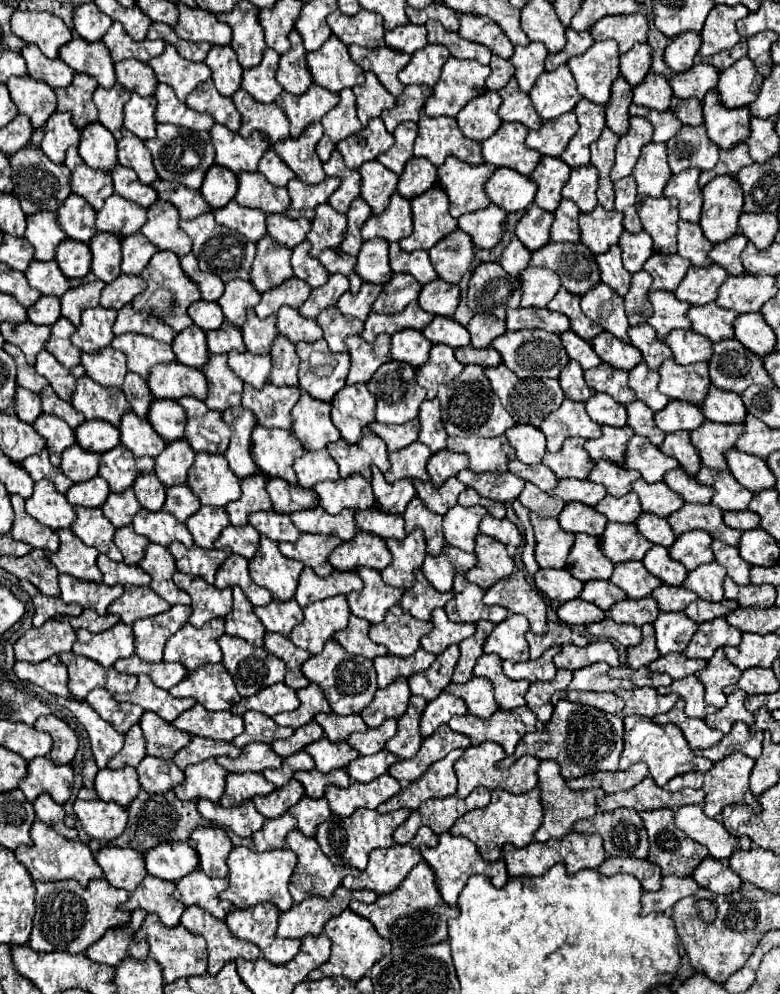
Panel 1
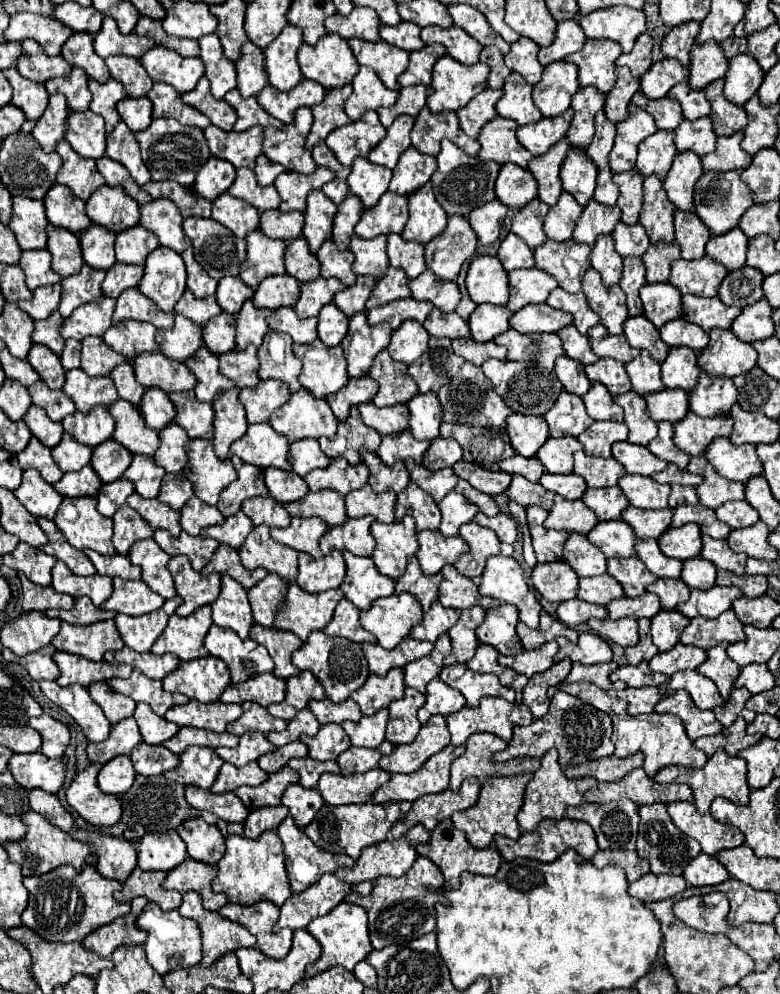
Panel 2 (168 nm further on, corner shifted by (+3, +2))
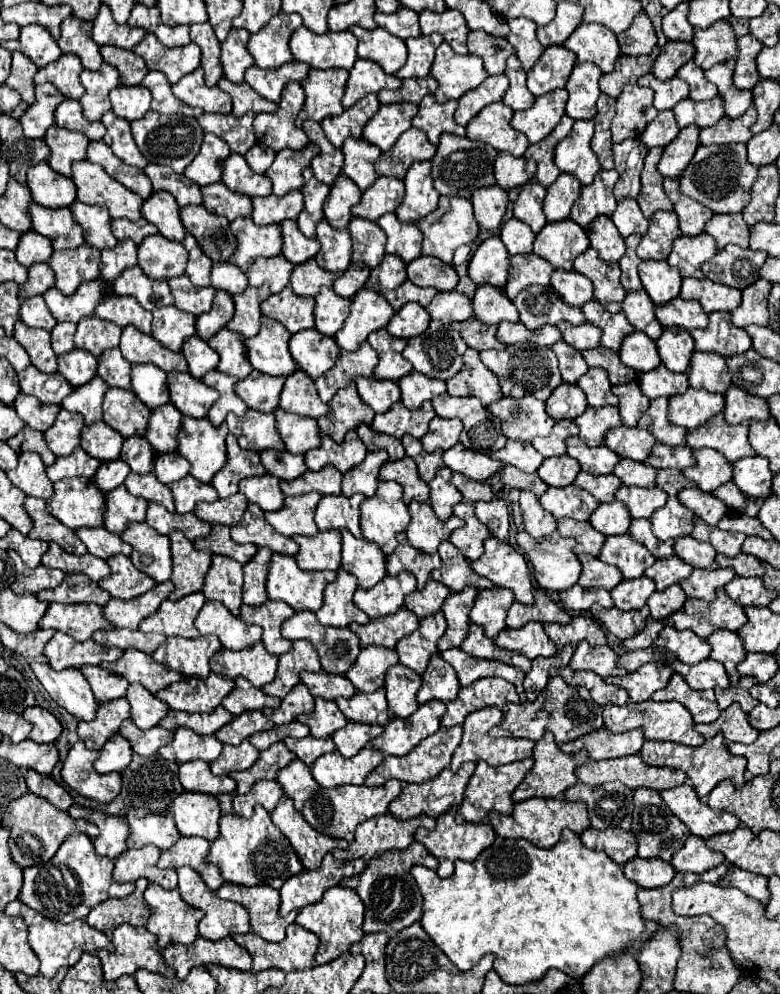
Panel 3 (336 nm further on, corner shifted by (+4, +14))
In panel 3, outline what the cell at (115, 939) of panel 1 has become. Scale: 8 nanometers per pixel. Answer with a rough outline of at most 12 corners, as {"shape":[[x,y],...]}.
{"shape":[[147,880],[125,900],[107,900],[85,918],[107,936],[121,924],[145,926]]}

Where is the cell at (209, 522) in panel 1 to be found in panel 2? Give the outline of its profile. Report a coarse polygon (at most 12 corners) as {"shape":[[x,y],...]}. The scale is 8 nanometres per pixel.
{"shape":[[192,496],[180,510],[180,526],[188,534],[222,524],[224,516]]}

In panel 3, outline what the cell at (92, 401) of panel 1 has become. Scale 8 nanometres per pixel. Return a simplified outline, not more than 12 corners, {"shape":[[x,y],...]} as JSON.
{"shape":[[75,348],[59,356],[59,374],[73,386],[97,374],[97,358]]}

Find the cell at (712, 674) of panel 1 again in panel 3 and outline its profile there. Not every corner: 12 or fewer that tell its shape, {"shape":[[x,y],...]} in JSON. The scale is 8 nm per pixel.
{"shape":[[715,630],[709,658],[721,662],[731,686],[739,684],[737,664],[745,650],[737,632]]}

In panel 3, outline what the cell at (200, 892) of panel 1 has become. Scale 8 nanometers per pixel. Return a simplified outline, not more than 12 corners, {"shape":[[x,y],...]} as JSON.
{"shape":[[179,838],[157,866],[191,866],[215,892],[225,880],[207,862],[207,840]]}

